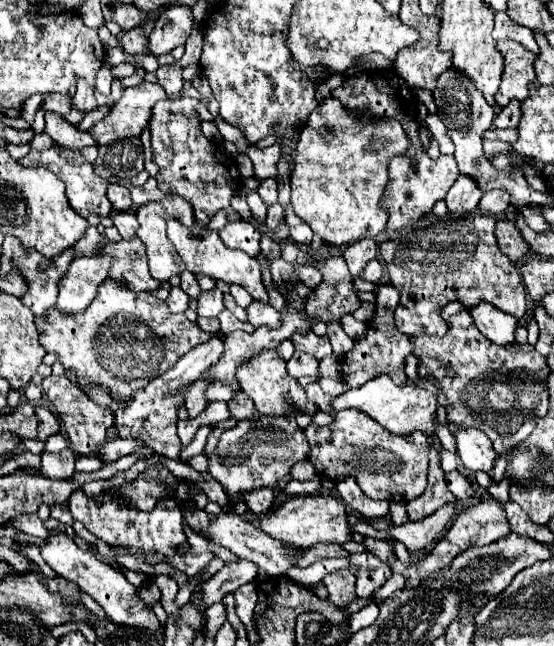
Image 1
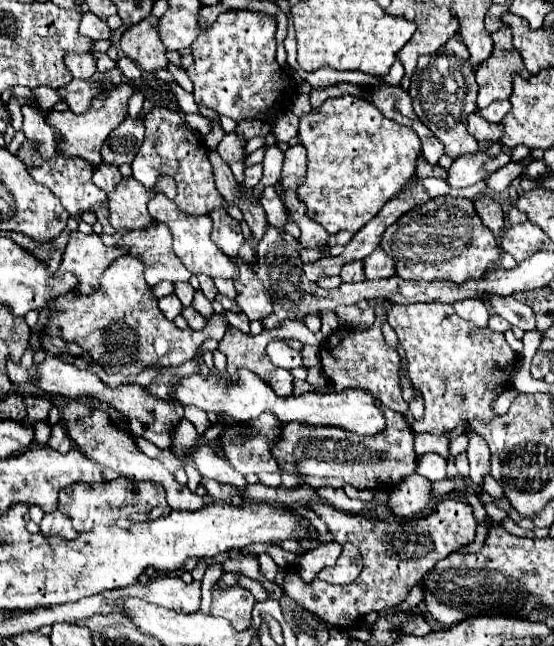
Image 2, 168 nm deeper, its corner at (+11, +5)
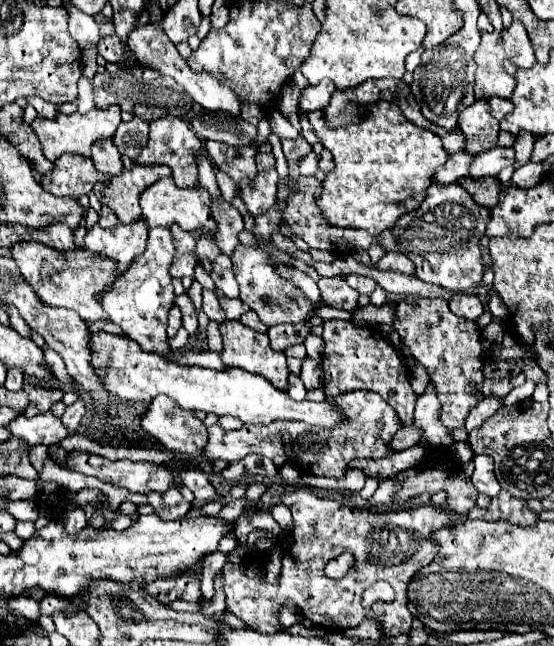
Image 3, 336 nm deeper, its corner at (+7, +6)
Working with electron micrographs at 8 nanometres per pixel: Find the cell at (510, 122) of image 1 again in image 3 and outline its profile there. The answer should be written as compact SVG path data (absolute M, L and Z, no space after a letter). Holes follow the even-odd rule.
M490 98L488 104L490 104L490 108L492 108L492 114L494 114L498 120L502 120L504 116L508 116L508 114L514 110L514 104L512 104L510 100L502 100L502 98Z

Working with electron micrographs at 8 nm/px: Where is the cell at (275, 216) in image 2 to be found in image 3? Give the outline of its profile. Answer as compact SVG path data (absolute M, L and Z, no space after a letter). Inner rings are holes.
M276 170L258 174L258 178L252 180L252 184L254 184L256 188L254 188L254 186L248 186L248 182L244 182L240 198L244 200L246 208L248 208L254 216L268 212L270 206L276 202L276 182L278 182Z

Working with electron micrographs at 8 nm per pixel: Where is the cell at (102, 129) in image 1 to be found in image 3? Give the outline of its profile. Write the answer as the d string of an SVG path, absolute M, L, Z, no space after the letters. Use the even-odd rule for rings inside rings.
M112 105L106 112L102 112L102 110L98 110L98 108L92 108L92 110L86 112L86 114L70 114L70 116L66 116L66 114L56 114L56 118L38 116L38 118L32 122L32 128L34 128L34 132L38 134L38 138L40 138L40 142L42 142L44 156L54 162L54 160L60 158L62 154L80 154L80 156L90 158L90 146L92 146L94 142L112 138L121 121L121 109L118 105Z

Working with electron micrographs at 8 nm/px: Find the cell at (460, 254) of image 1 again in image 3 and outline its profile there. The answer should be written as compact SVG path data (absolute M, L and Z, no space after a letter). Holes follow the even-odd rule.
M432 184L422 206L404 214L396 226L392 226L392 234L398 252L414 262L420 280L452 292L464 292L482 282L484 262L480 254L480 238L486 234L488 218L490 212L476 206L472 196L460 184Z

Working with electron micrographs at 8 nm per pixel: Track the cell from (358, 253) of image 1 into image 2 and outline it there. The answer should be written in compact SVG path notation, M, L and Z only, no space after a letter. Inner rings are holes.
M352 261L352 263L346 263L340 271L340 279L342 281L350 281L350 283L356 283L356 281L364 281L366 275L364 275L364 267L362 267L362 261Z

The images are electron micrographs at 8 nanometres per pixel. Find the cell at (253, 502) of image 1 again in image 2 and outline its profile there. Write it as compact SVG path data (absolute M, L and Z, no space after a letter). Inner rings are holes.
M208 445L194 447L194 451L190 453L190 459L196 463L196 469L206 479L214 479L214 481L220 481L220 483L230 483L230 485L236 485L240 489L244 489L248 485L244 481L242 473L238 473L226 461L222 461L216 453L212 453L212 449Z

